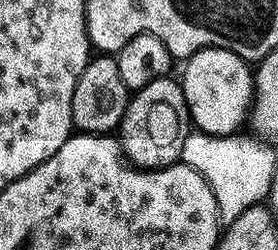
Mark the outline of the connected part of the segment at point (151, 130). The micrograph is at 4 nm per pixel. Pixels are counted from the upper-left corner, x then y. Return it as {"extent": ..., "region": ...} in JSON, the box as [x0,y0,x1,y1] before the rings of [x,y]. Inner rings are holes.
{"extent":[118,77,190,169],"region":[[[172,77],[150,81],[128,100],[128,108],[118,128],[123,158],[137,169],[168,167],[181,162],[183,146],[190,132],[184,88]],[[128,158],[128,159],[127,159]]]}

